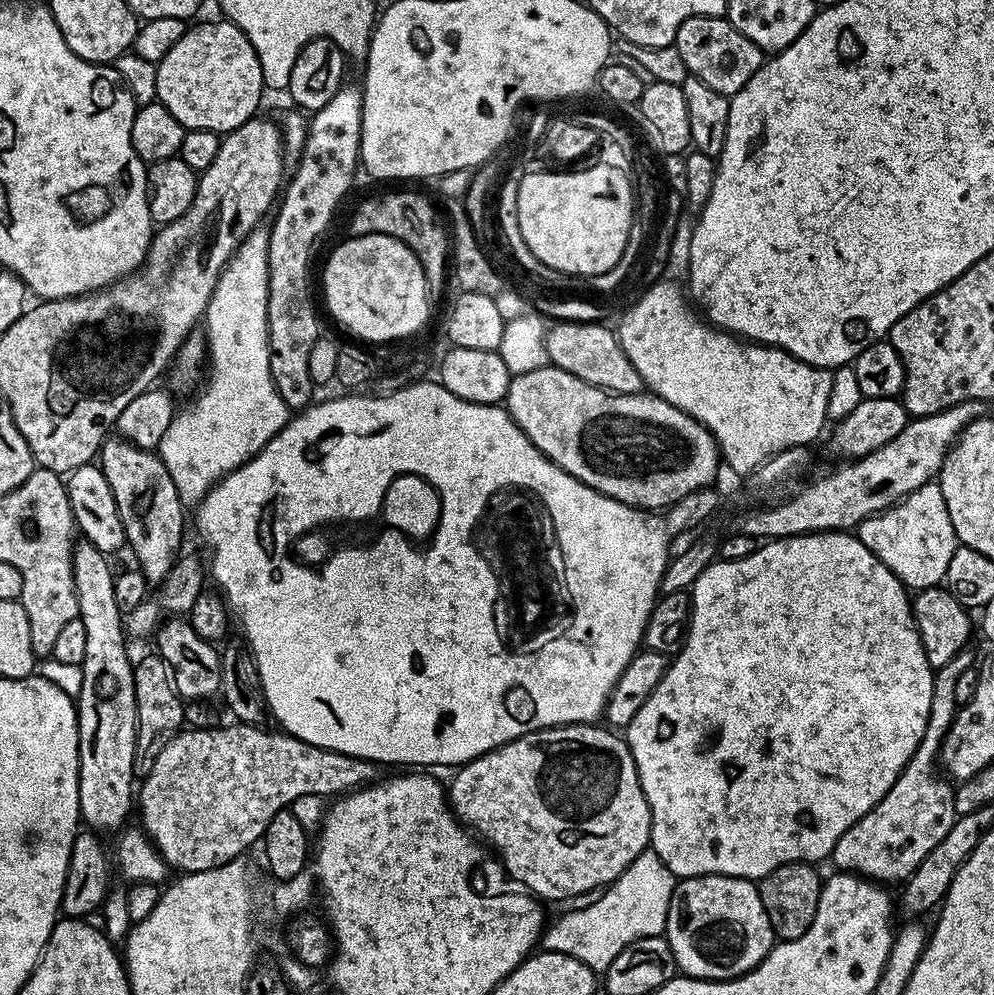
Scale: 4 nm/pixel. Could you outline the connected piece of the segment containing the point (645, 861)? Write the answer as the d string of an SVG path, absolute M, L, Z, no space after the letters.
M646 850L642 854L638 854L638 858L634 858L634 862L630 862L628 869L595 897L597 900L589 908L576 908L573 912L558 917L553 924L551 921L545 927L542 933L543 951L570 954L574 958L578 958L578 962L586 962L586 966L590 966L592 971L597 974L607 972L610 962L614 962L614 958L618 958L620 951L630 942L647 936L665 935L664 927L668 921L670 898L674 894L677 883L677 877L672 875L672 871L664 865L662 858L658 858L656 852Z

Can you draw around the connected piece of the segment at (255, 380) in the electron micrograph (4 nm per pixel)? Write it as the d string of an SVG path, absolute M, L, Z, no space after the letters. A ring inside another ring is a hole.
M261 226L255 228L248 237L238 246L238 250L228 260L228 267L222 270L218 282L214 286L212 300L208 303L208 311L204 313L202 321L203 327L208 327L206 331L206 376L208 372L208 381L204 384L204 393L193 402L189 408L181 407L176 415L172 417L170 426L166 426L166 434L162 434L158 455L160 461L170 470L170 478L174 478L174 486L178 486L178 498L186 506L195 506L203 500L211 488L215 488L216 483L223 476L230 475L234 470L238 470L246 461L257 456L274 438L282 431L290 419L290 409L286 402L278 394L274 386L274 378L270 378L270 346L268 345L268 228Z

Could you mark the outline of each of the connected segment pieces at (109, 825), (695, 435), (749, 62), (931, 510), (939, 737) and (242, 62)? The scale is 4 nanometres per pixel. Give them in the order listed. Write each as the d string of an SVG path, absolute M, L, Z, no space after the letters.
M80 542L72 549L74 566L74 586L78 598L78 619L86 626L86 658L81 662L82 690L75 701L76 721L78 722L78 742L80 743L80 781L78 798L80 799L80 819L89 829L97 833L115 833L129 823L128 815L134 812L134 784L136 776L136 699L134 698L133 657L128 657L128 648L124 645L126 624L122 619L122 609L116 601L116 581L114 571L108 565L109 557L94 545Z
M545 366L530 370L530 374L512 377L506 407L512 421L530 442L534 442L534 446L538 446L538 450L542 450L542 454L546 454L546 458L578 478L578 482L631 508L667 510L686 498L686 494L709 487L716 471L722 468L720 445L710 430L690 418L690 414L678 410L678 406L670 406L670 402L647 390L634 394L607 392L590 382L582 382L582 378L566 370Z
M695 16L686 18L678 26L675 46L688 67L688 75L696 76L706 86L718 90L718 94L729 98L735 96L750 78L764 64L766 53L761 50L746 34L742 34L724 16Z
M936 482L923 484L899 504L862 521L858 535L909 590L937 587L943 581L950 558L954 558L958 546L954 526L950 523L950 510L946 510L946 498L942 498L942 490Z
M971 647L963 648L954 654L954 658L950 658L950 662L946 662L946 666L935 669L930 718L926 718L922 742L918 742L918 750L914 750L910 762L894 786L890 786L888 793L858 822L854 822L854 826L846 830L842 838L838 838L838 846L834 846L830 860L840 867L837 869L841 873L862 876L884 886L899 885L907 882L914 870L918 870L922 858L926 858L926 854L930 854L930 850L934 850L934 846L938 846L938 842L950 834L950 826L954 826L957 818L955 794L953 785L942 775L938 761L940 747L958 711L954 698L958 677L977 663L972 651Z
M227 18L213 24L189 27L170 54L155 65L155 99L178 118L185 129L197 128L227 134L257 115L260 95L266 88L254 46Z

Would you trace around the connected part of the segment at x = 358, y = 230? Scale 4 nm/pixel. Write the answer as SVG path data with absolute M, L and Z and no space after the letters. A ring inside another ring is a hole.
M384 192L381 196L368 196L352 212L348 220L348 236L365 236L366 234L386 234L398 238L422 262L426 274L429 297L436 298L444 292L444 283L450 280L450 236L440 225L432 204L416 192Z

